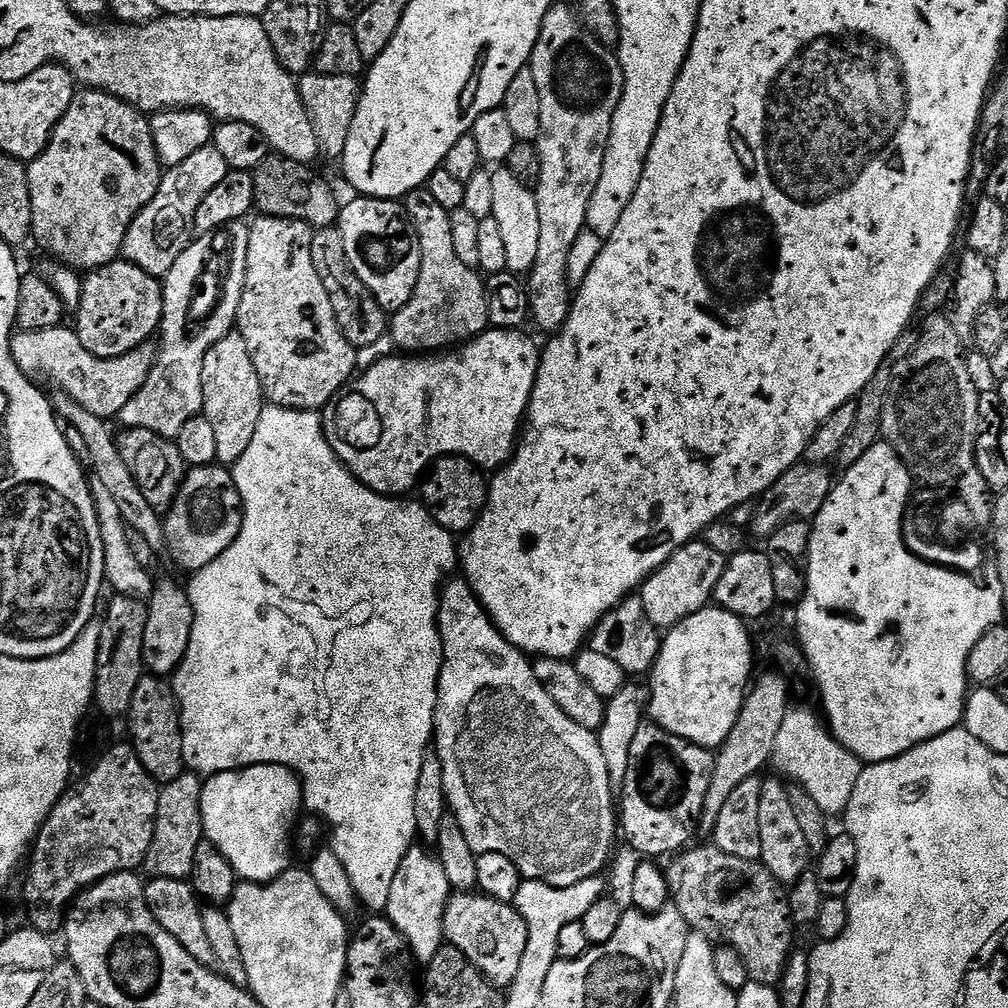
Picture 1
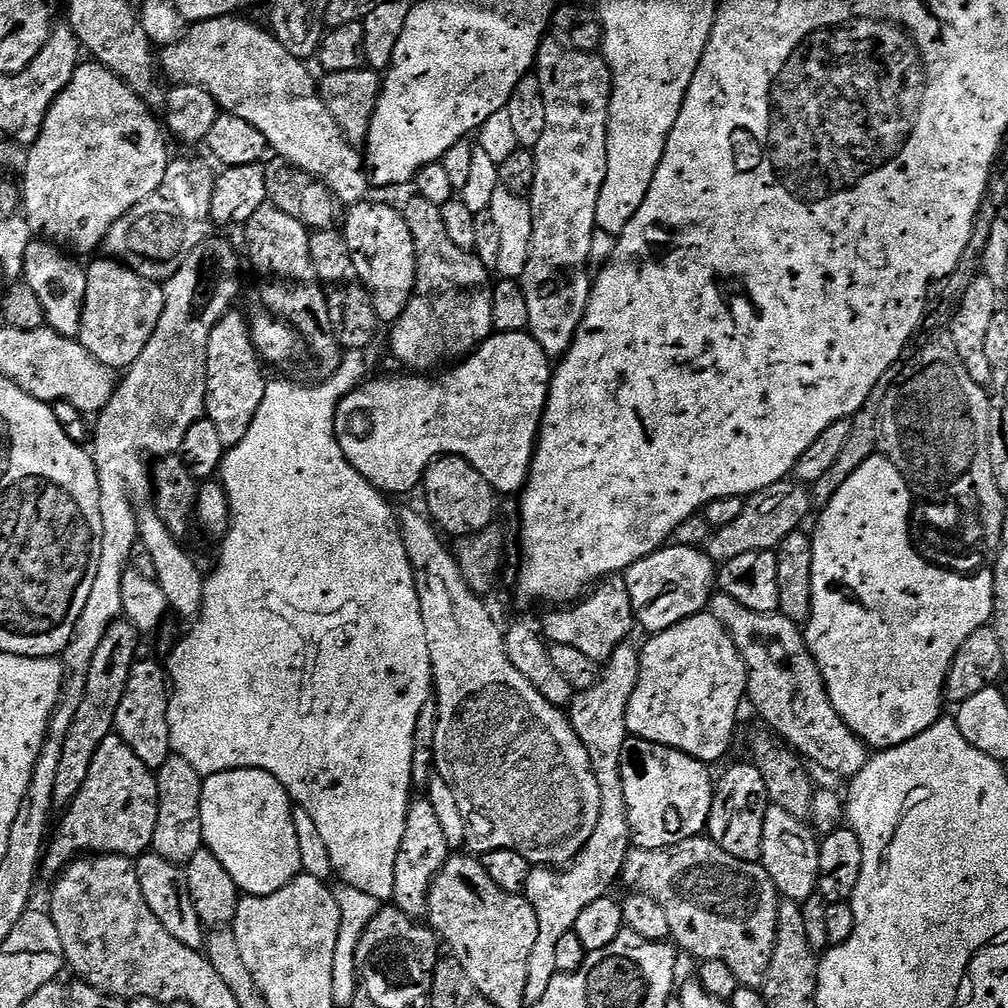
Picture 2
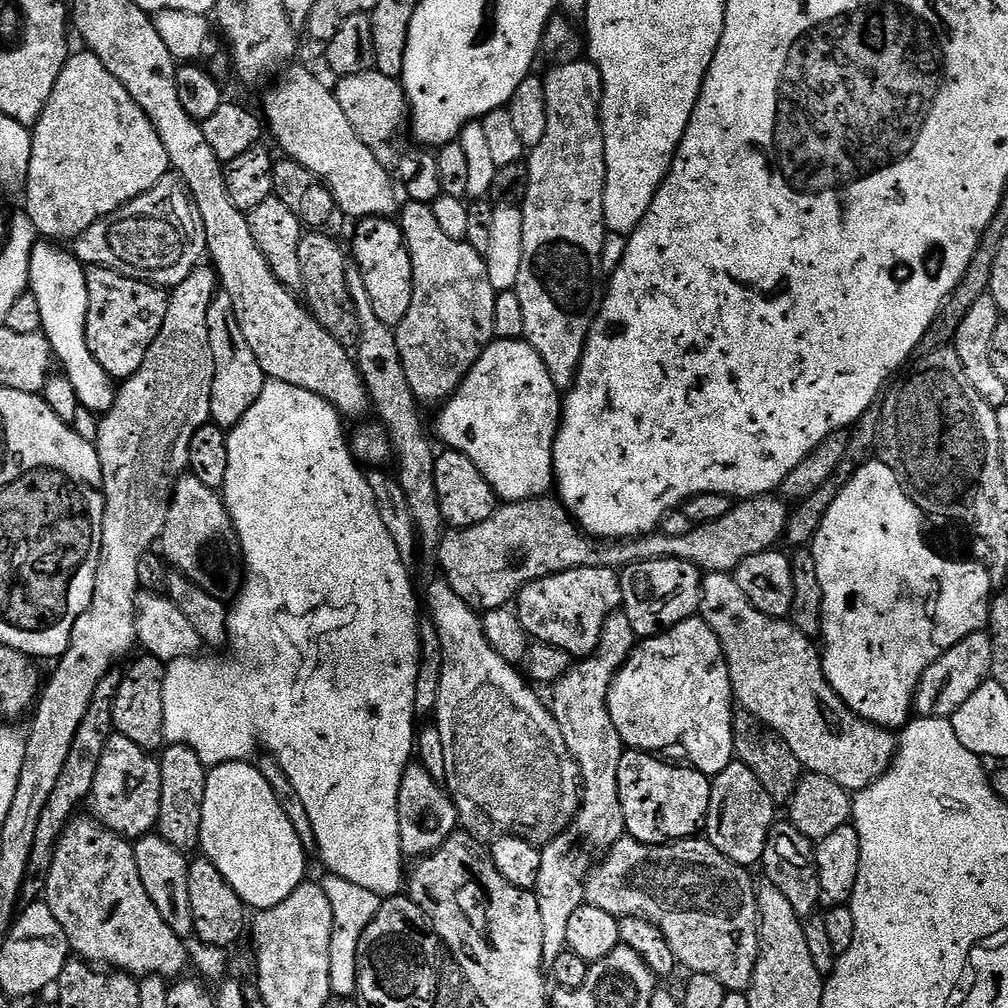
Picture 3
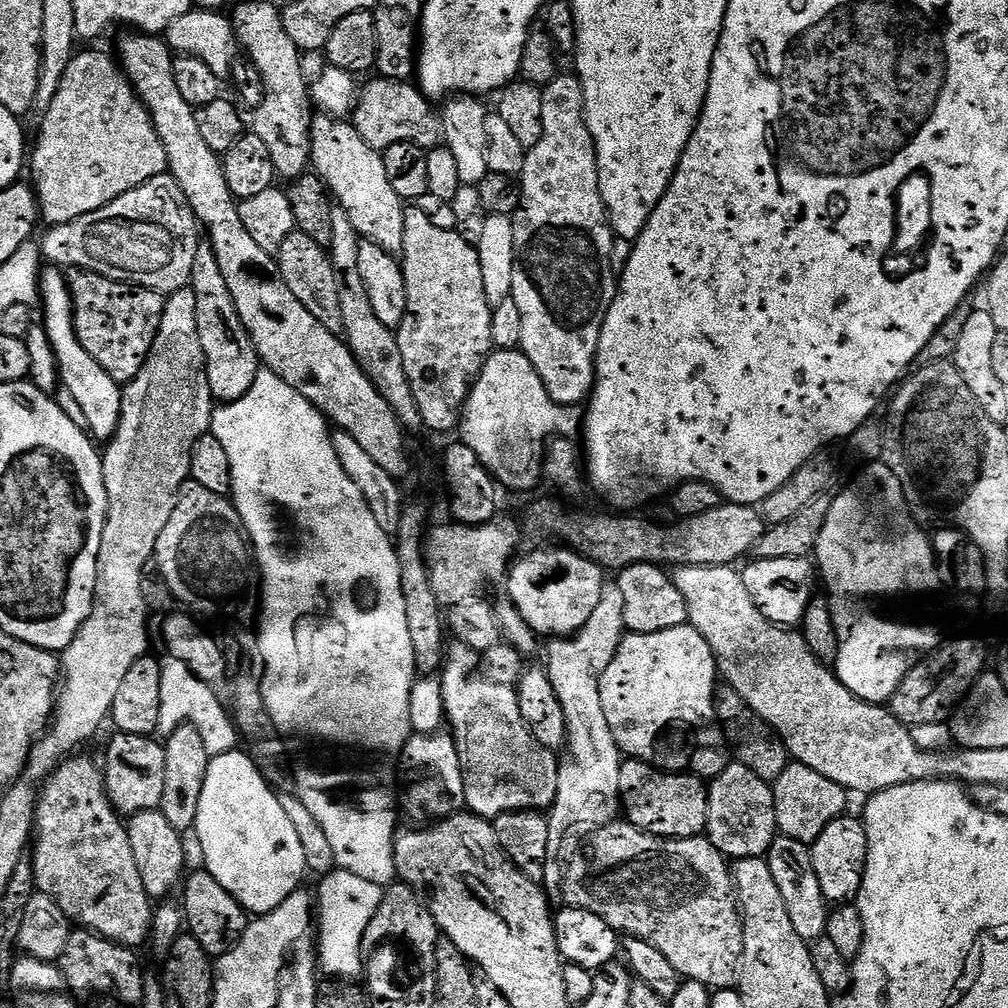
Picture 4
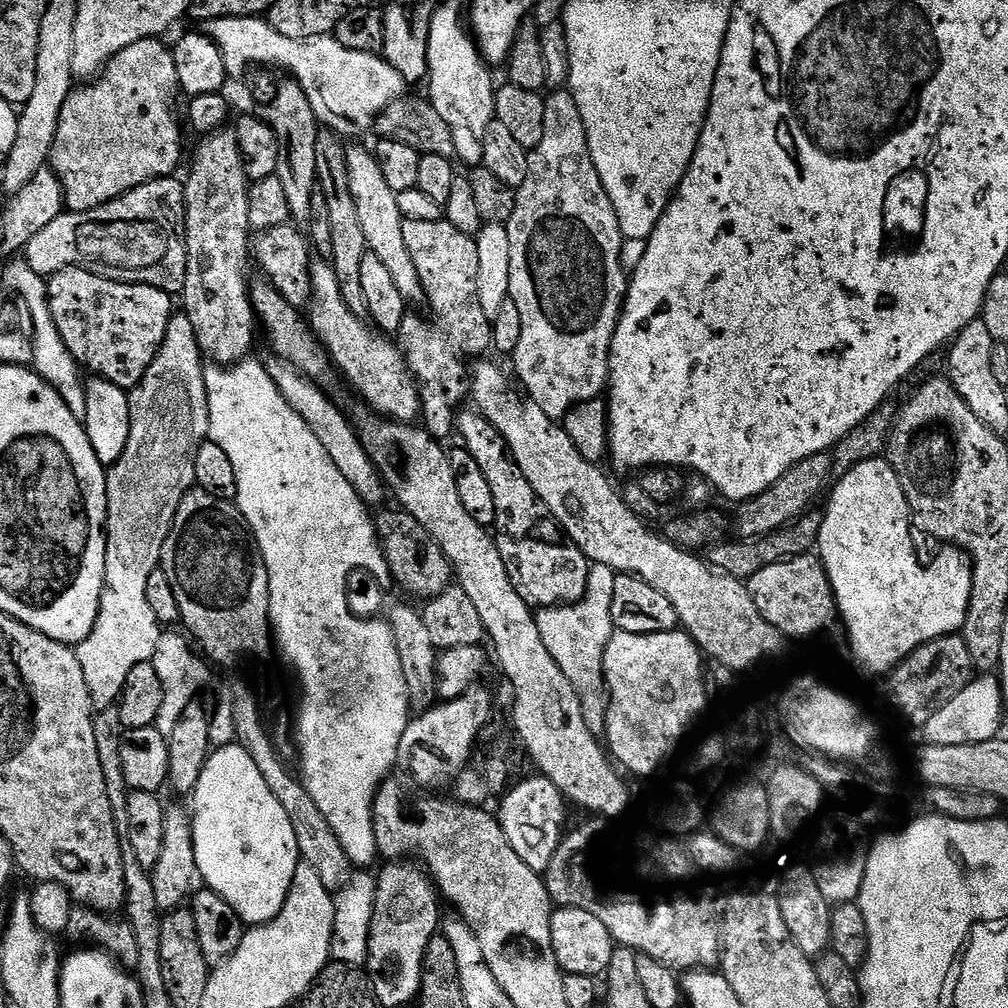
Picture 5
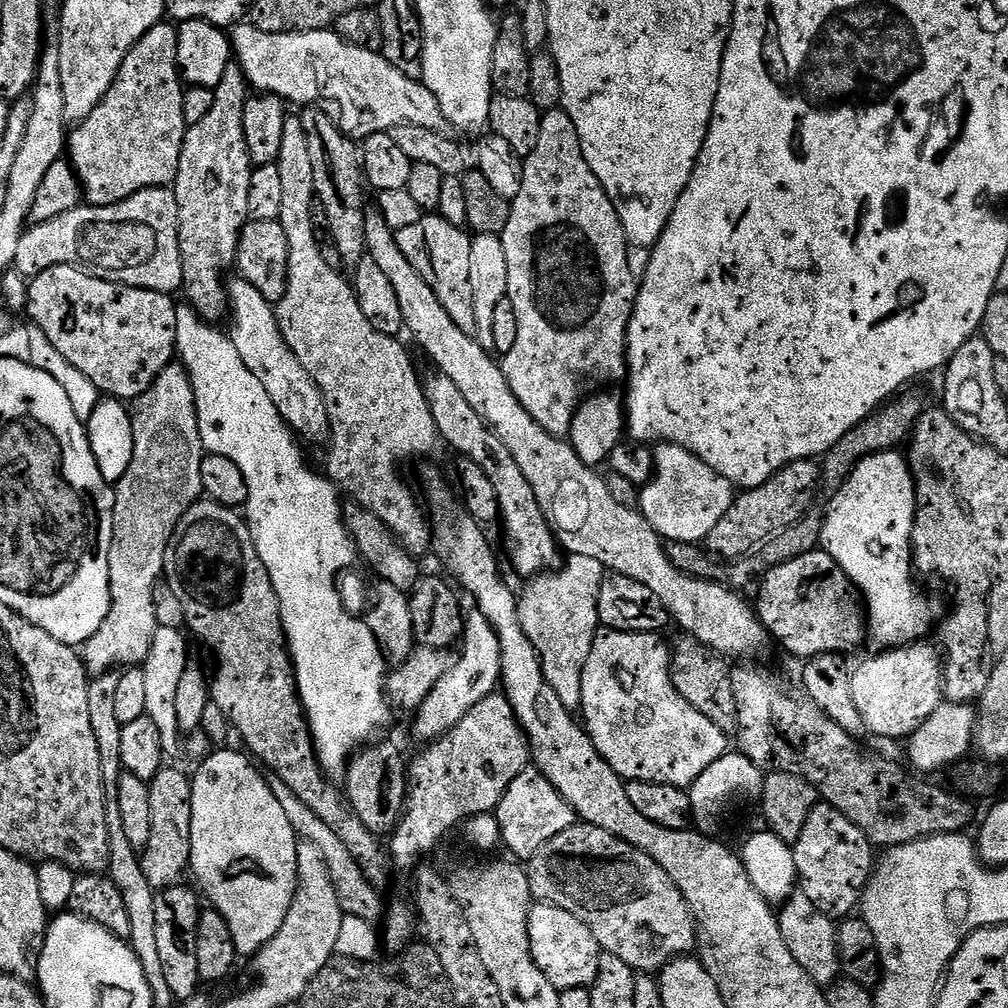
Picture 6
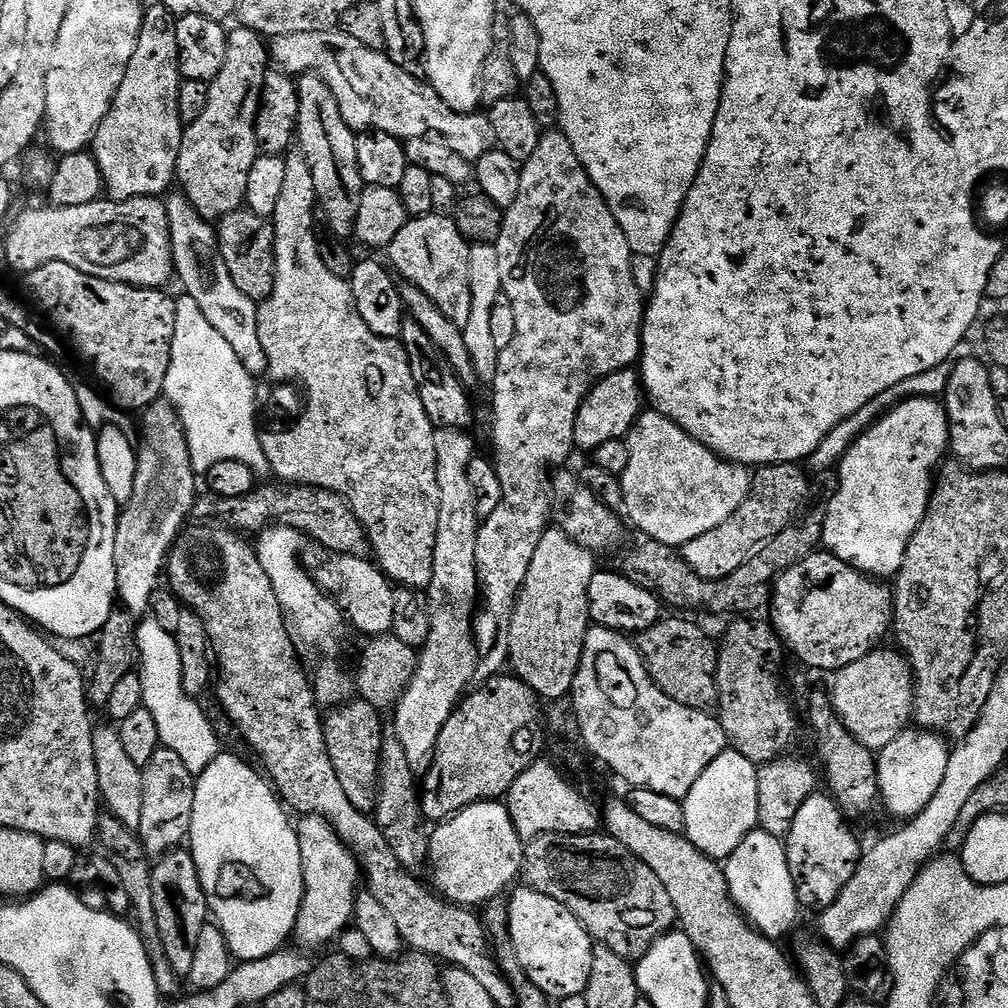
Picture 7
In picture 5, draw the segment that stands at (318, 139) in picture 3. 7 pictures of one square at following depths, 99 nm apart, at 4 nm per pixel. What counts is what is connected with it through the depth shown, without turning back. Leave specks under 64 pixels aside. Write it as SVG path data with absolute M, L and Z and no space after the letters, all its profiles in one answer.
M349 147L346 153L350 194L354 196L354 207L358 210L358 219L362 221L368 251L371 256L382 261L382 266L386 266L386 274L390 274L398 294L402 294L405 302L409 305L421 303L424 300L422 280L418 278L418 269L410 258L410 250L406 250L406 242L402 242L402 226L405 219L398 210L396 192L390 190L386 178L382 178L381 167L369 149L367 152L364 148Z

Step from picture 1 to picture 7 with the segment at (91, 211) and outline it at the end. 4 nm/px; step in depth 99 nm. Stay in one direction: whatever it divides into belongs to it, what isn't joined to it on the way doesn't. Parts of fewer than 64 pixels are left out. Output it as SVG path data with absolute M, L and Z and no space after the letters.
M152 2L152 5L149 3L145 7L138 46L134 46L134 58L130 58L130 66L126 66L122 86L118 86L118 94L92 139L90 151L98 162L107 195L113 200L129 200L139 196L160 198L173 187L171 184L176 180L176 163L186 127L178 114L178 90L182 77L177 19L171 10L158 2Z

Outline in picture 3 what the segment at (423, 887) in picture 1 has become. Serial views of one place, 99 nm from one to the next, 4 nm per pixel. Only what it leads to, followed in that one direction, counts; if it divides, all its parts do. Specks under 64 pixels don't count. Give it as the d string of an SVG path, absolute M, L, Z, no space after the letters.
M419 762L409 763L408 769L402 774L402 786L398 786L398 838L400 849L405 858L423 858L430 855L442 842L449 840L460 824L460 815L448 794L447 787L435 780Z

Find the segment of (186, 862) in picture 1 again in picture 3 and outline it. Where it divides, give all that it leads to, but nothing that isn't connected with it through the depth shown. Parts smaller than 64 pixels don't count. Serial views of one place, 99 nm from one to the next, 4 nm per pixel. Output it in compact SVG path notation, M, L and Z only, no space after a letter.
M168 744L167 747L159 753L160 773L162 774L162 802L160 803L160 823L158 825L158 835L166 838L166 842L170 842L170 846L174 846L178 851L185 854L191 853L191 848L194 850L200 848L200 831L202 830L202 802L206 798L206 782L208 781L209 769L202 762L202 758L198 758L198 754L194 754L194 750L190 750L190 746L185 744Z

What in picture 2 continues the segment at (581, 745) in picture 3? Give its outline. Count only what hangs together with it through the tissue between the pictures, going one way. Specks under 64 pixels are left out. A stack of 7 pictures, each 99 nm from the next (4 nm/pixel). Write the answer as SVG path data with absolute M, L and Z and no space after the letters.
M629 642L618 646L614 654L603 665L594 686L577 691L573 695L570 705L570 719L572 729L582 738L582 746L586 746L586 754L590 754L590 766L594 770L594 778L598 778L598 794L600 795L600 813L598 814L598 826L594 826L594 834L590 842L580 851L571 866L563 870L557 870L552 866L536 866L530 875L523 890L523 895L534 906L534 914L538 914L538 942L534 942L534 951L530 953L530 966L526 966L526 992L524 1003L534 1006L546 994L550 982L556 977L557 960L554 955L555 946L561 939L562 934L573 931L578 922L578 914L590 906L598 898L609 895L611 886L615 880L621 879L624 871L624 859L630 851L630 833L628 831L628 811L626 810L626 794L622 790L622 746L628 741L630 735L626 726L626 710L630 706L630 694L634 694L634 686L638 686L638 674L640 673L640 654L635 643Z

